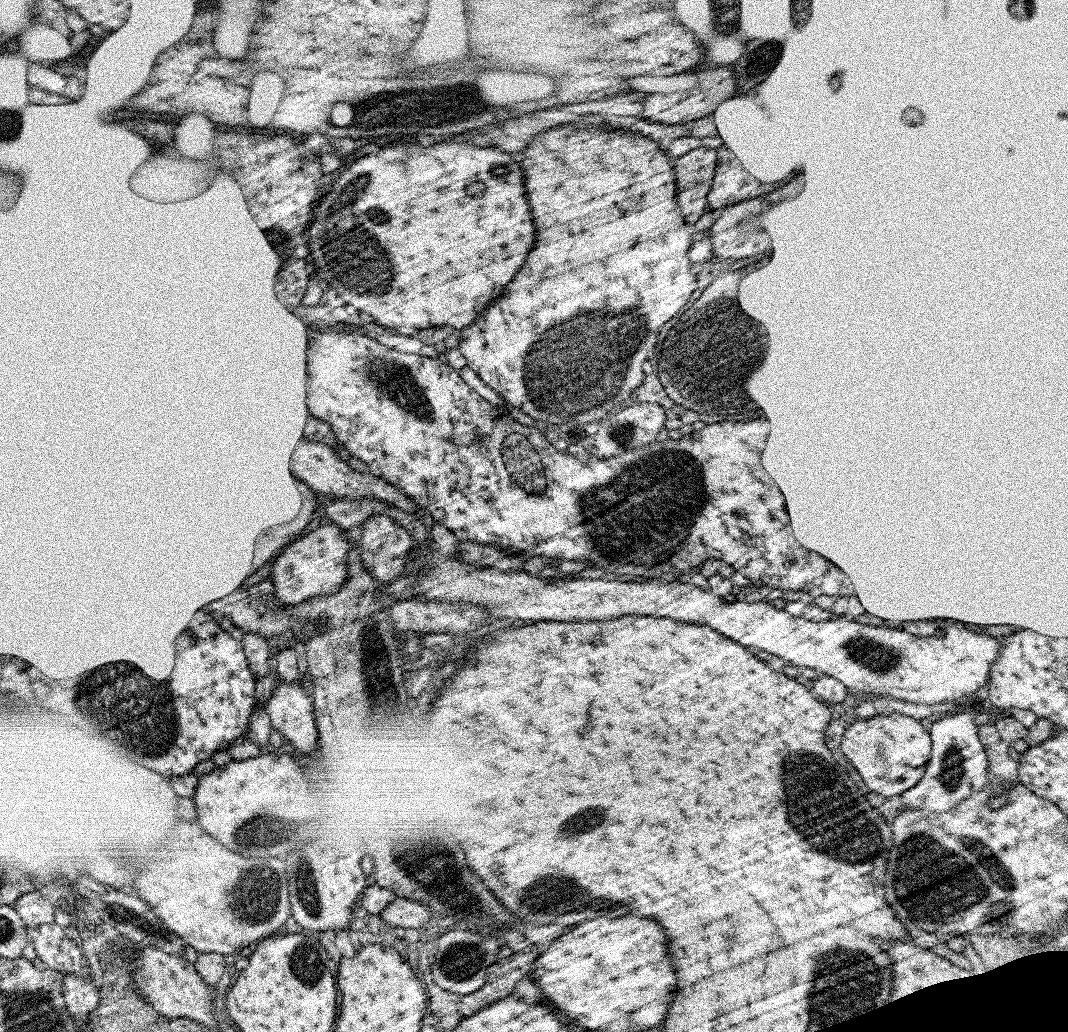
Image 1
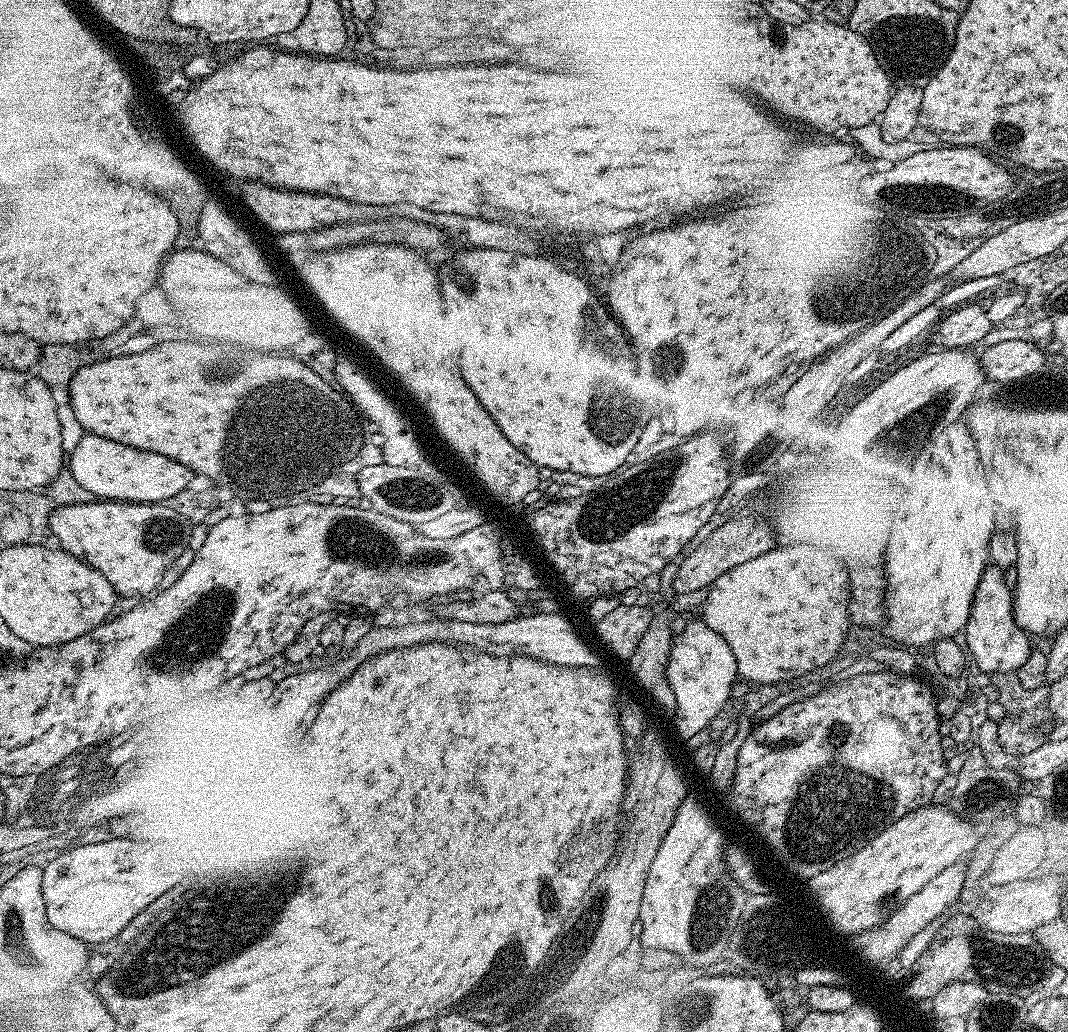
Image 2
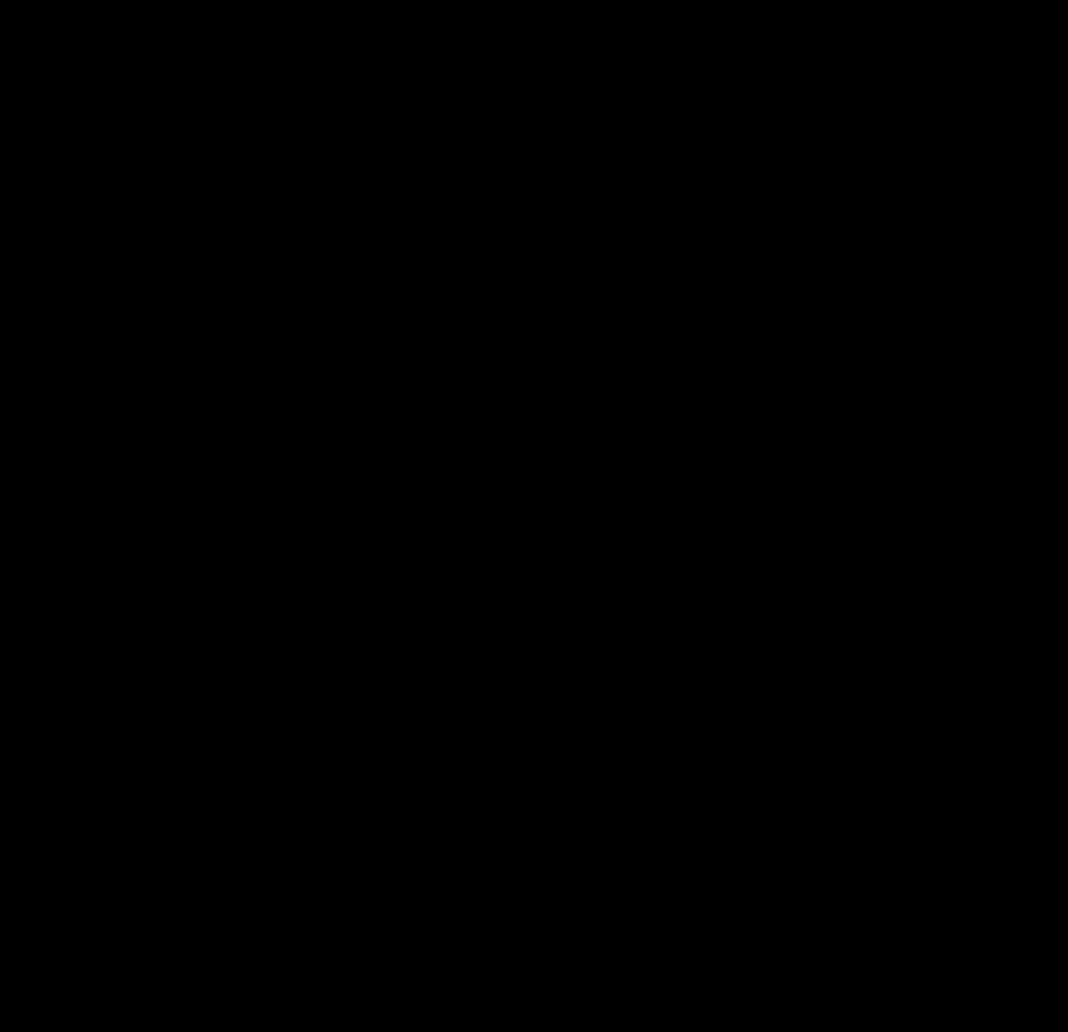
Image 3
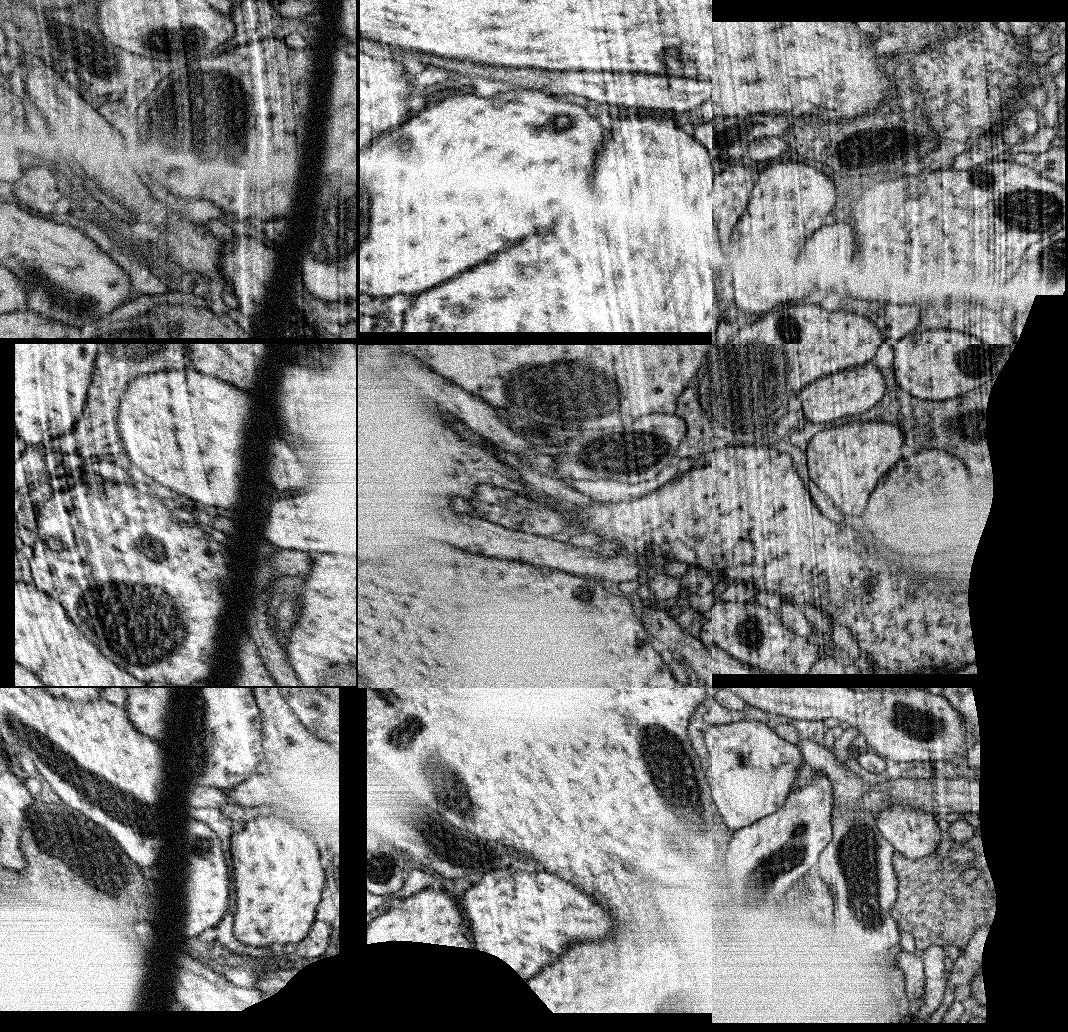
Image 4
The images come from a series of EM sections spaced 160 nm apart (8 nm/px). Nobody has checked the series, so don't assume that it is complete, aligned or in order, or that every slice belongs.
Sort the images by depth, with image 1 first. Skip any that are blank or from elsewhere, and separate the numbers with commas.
1, 2, 4

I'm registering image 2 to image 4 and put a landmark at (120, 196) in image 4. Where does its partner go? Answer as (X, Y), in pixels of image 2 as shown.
(884, 337)

